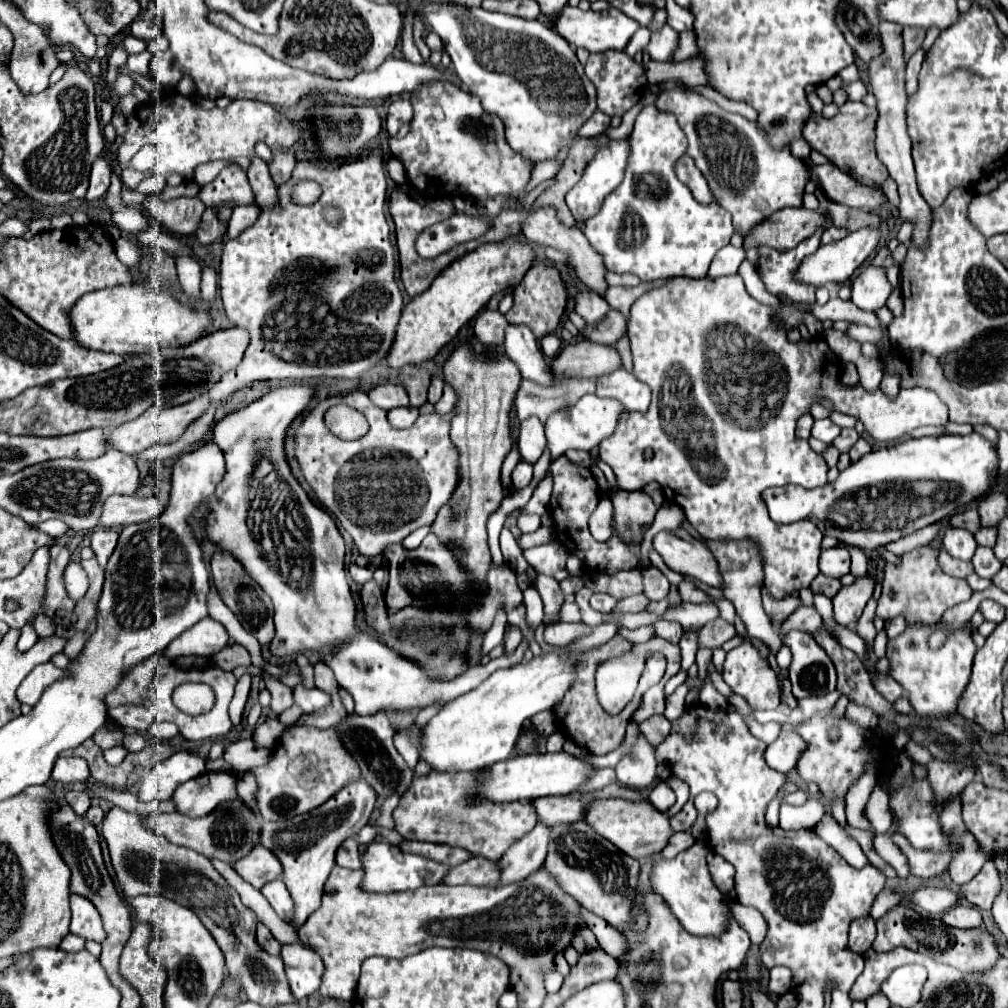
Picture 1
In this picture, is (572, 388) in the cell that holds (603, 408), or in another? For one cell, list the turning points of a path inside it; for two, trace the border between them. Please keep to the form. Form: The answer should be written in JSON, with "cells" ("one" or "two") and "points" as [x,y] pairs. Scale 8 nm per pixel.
{"cells":"two","points":[[545,424],[551,414],[575,406],[579,398],[582,398],[584,395],[595,394]]}

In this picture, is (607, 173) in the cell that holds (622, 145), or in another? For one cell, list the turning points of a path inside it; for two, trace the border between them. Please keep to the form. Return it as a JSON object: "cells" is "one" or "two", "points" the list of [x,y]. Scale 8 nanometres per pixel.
{"cells":"one","points":[[614,159]]}

